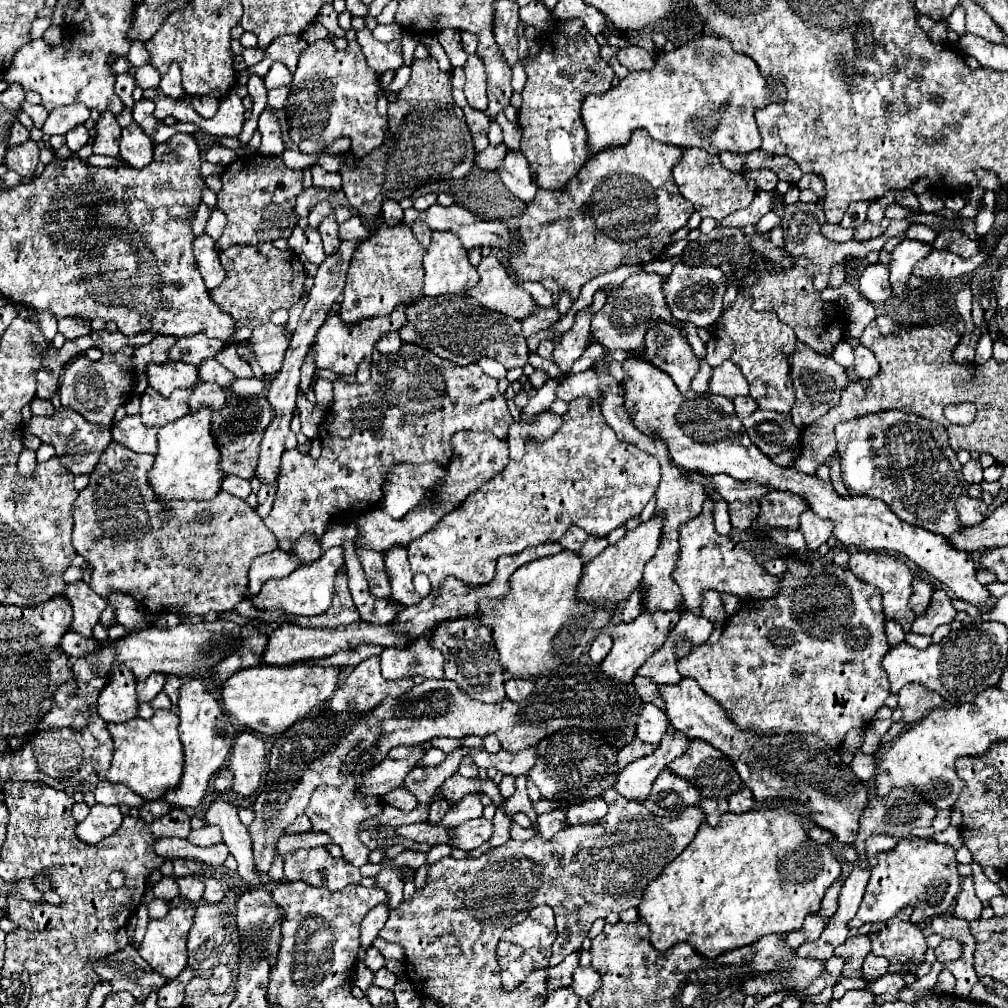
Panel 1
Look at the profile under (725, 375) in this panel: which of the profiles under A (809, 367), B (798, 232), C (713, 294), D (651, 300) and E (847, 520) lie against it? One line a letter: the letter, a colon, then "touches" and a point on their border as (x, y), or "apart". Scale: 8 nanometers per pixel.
A: apart
B: apart
C: apart
D: apart
E: touches (721, 395)

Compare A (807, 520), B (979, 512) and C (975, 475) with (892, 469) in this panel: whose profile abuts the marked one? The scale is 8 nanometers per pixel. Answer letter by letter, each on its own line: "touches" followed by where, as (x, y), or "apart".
A: apart
B: touches (956, 509)
C: touches (963, 475)

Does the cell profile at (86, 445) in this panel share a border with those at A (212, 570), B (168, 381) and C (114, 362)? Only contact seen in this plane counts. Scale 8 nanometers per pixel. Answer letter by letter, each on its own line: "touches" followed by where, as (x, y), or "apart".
A: touches (101, 456)
B: apart
C: touches (84, 417)

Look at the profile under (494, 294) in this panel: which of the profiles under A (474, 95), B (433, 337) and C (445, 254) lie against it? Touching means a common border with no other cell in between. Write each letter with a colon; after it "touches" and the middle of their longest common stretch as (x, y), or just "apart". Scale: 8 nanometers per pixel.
A: apart
B: touches (492, 309)
C: touches (477, 282)

